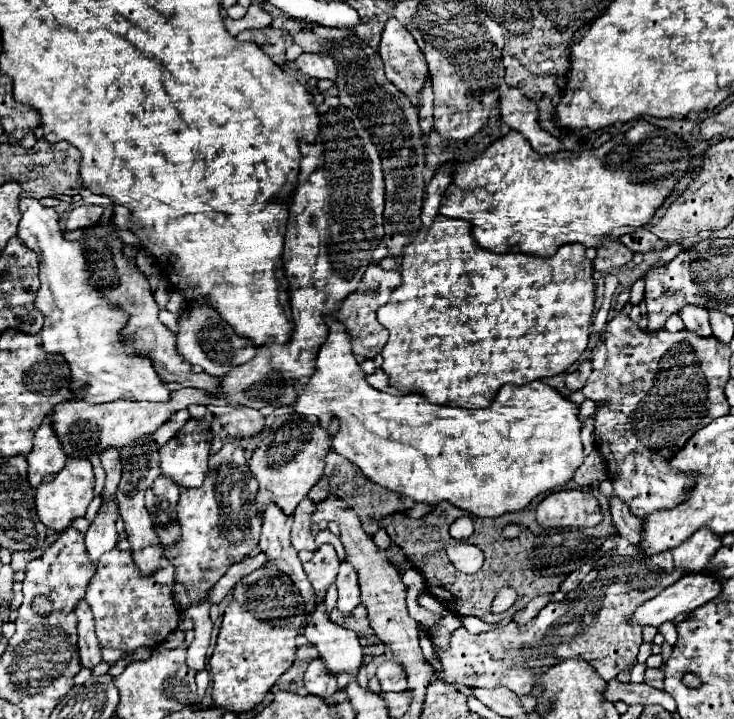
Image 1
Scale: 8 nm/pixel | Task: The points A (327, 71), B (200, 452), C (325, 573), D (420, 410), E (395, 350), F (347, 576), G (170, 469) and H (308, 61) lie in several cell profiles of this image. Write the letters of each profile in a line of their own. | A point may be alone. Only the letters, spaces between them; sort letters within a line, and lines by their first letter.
A H
B G
C
D
E
F

